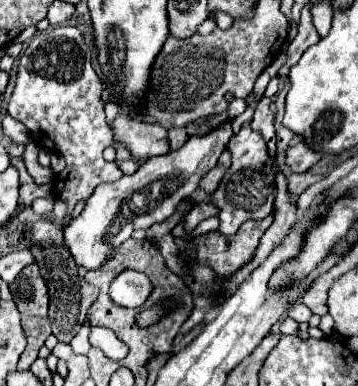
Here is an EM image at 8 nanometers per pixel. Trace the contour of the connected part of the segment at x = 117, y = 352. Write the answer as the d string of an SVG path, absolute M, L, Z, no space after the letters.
M93 326L89 334L89 342L93 342L94 347L101 348L106 356L113 360L123 359L129 351L128 346L107 328Z

